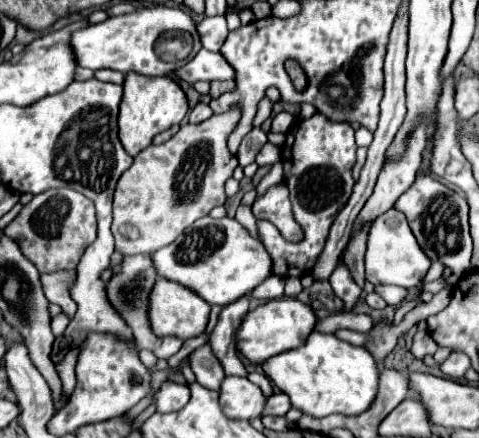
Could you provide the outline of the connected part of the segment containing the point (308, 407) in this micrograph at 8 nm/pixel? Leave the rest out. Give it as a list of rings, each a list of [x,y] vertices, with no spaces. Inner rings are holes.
[[[311,332],[303,346],[265,360],[261,368],[265,376],[289,396],[293,408],[313,418],[323,418],[335,412],[345,416],[361,414],[373,404],[377,394],[379,368],[373,364],[373,356],[369,356],[365,348],[343,342],[333,334]]]

